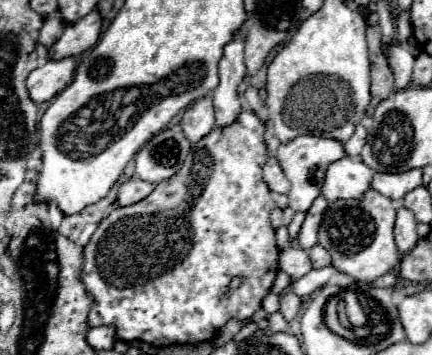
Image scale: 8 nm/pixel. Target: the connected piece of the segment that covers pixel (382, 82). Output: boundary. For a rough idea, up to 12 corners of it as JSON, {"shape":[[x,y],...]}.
{"shape":[[377,26],[367,28],[371,96],[367,116],[395,90]]}

